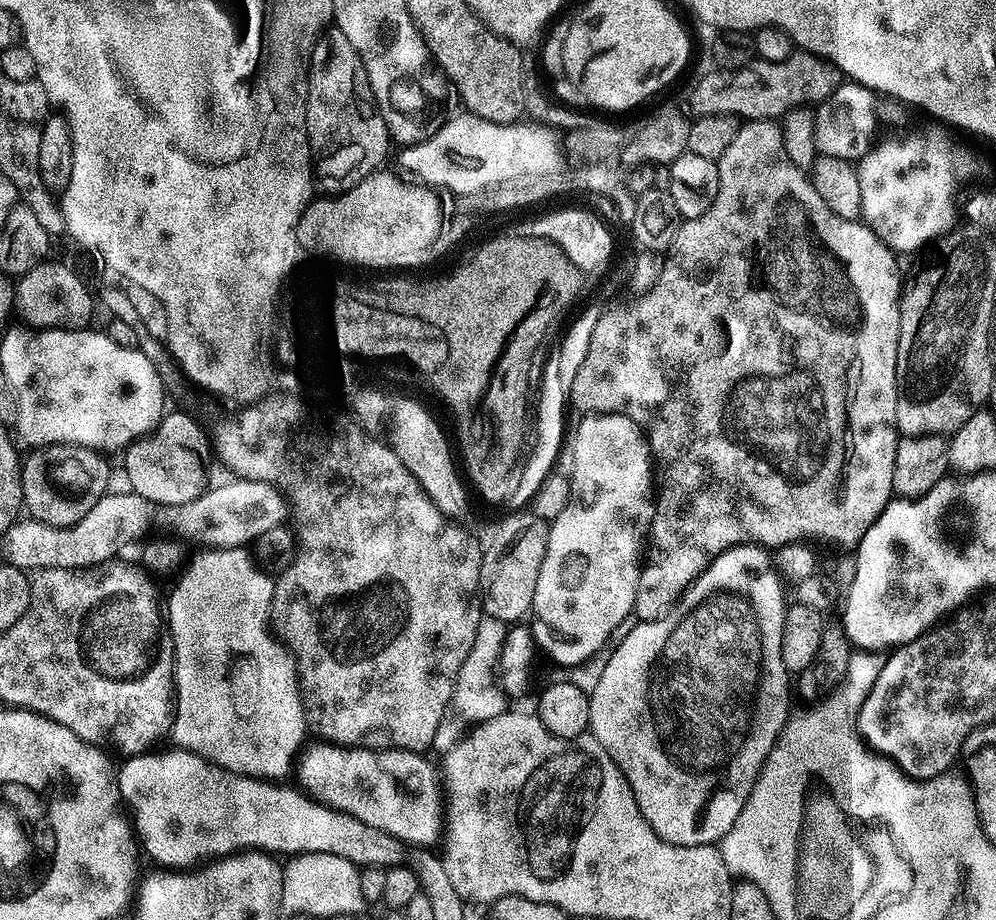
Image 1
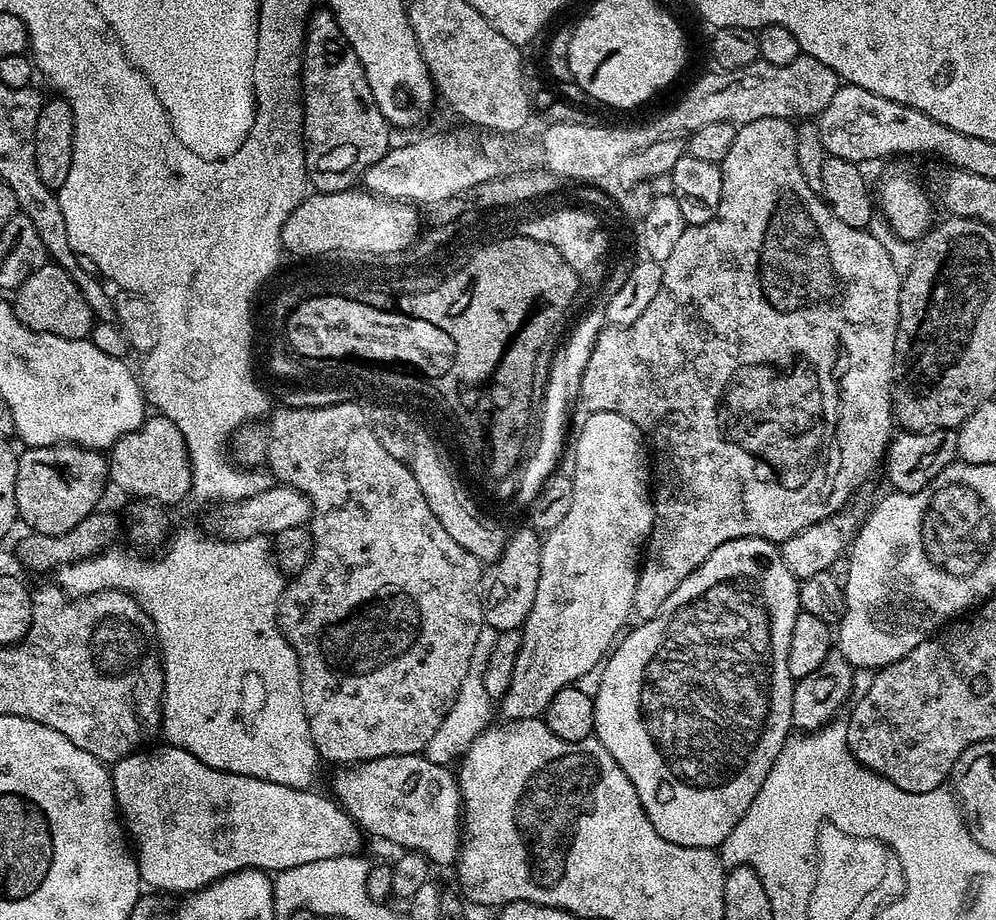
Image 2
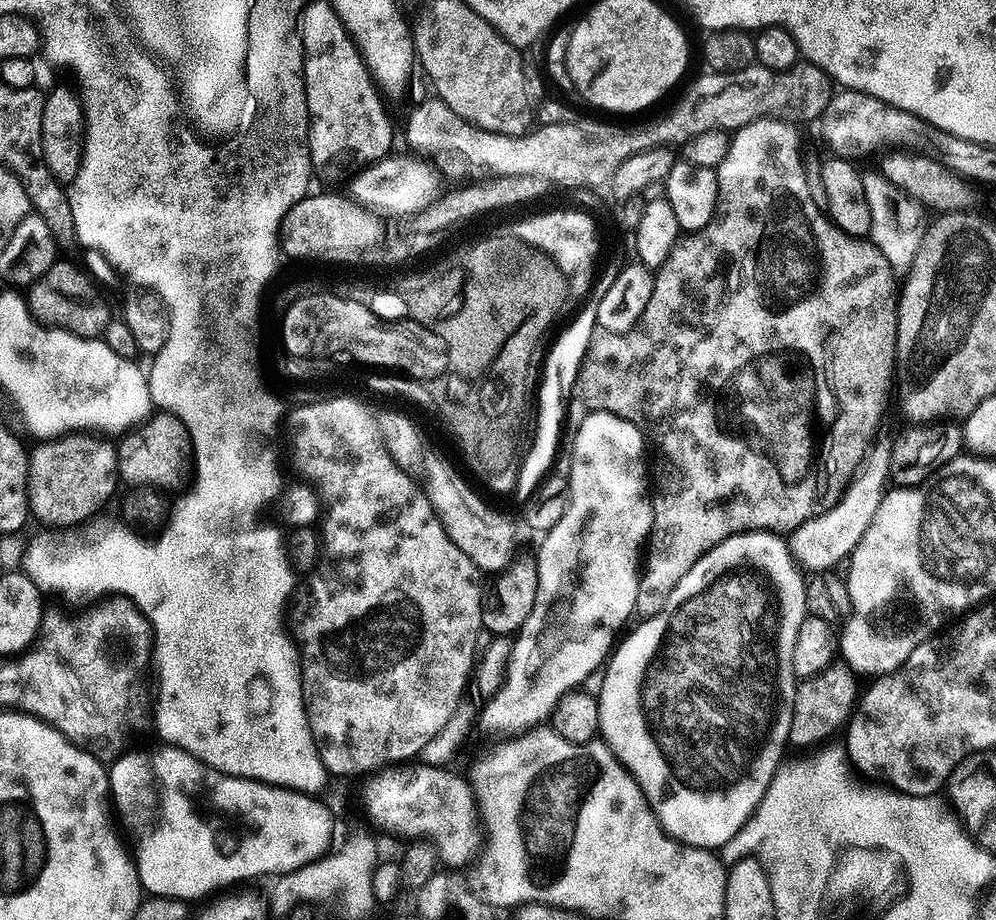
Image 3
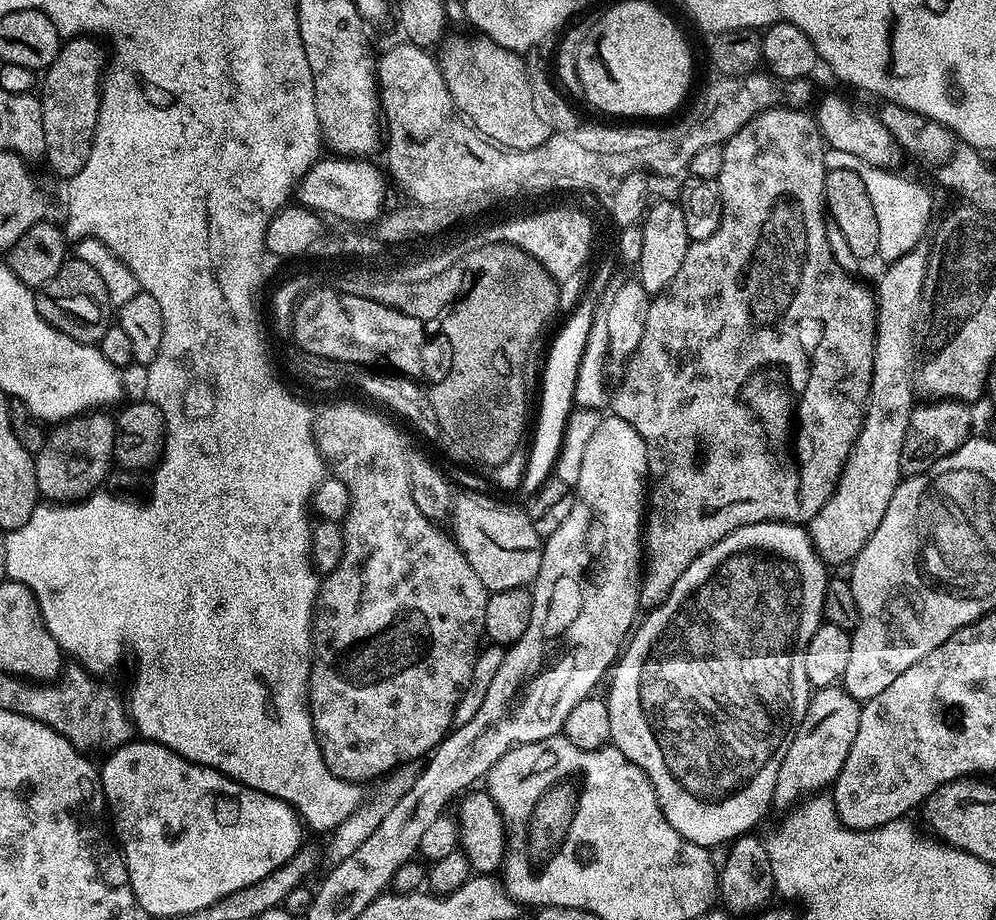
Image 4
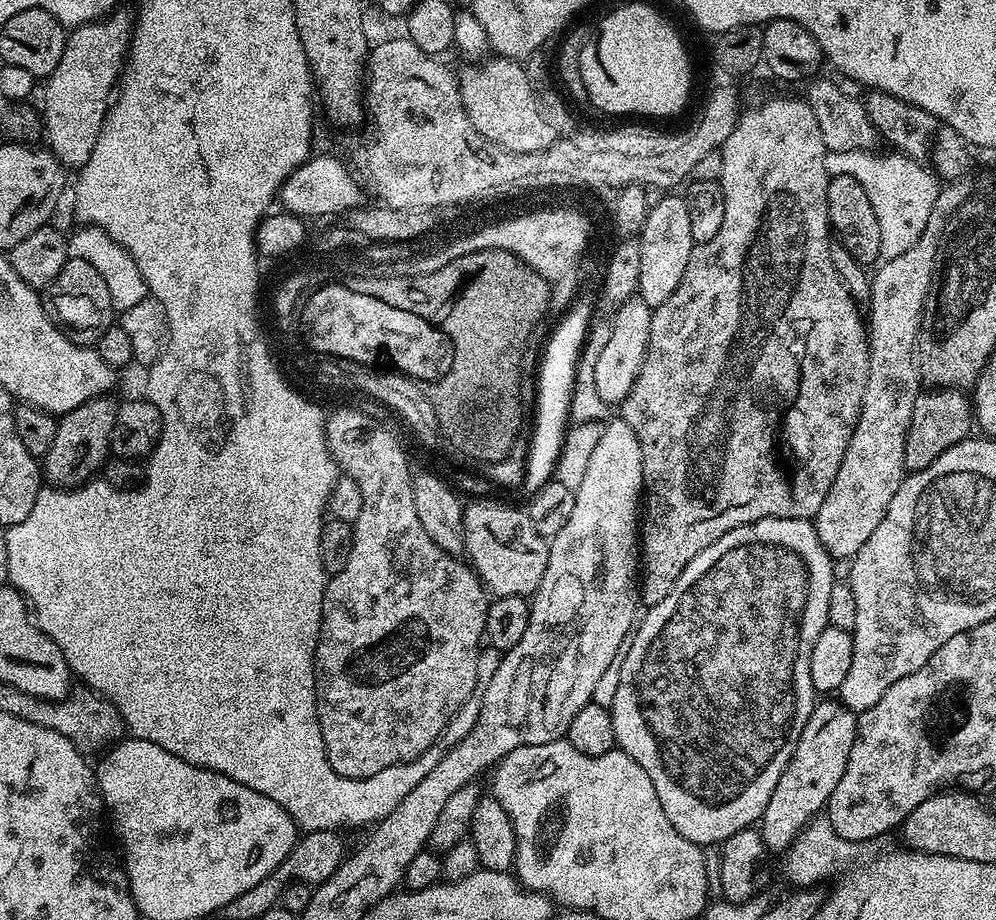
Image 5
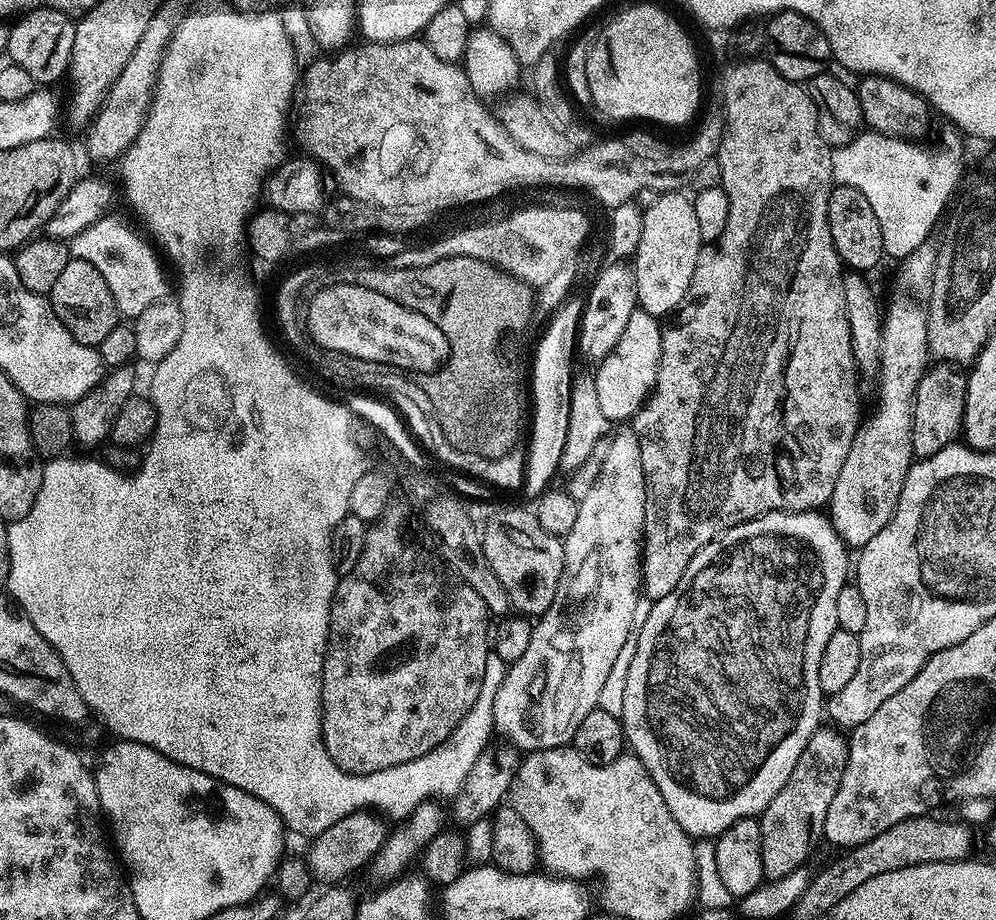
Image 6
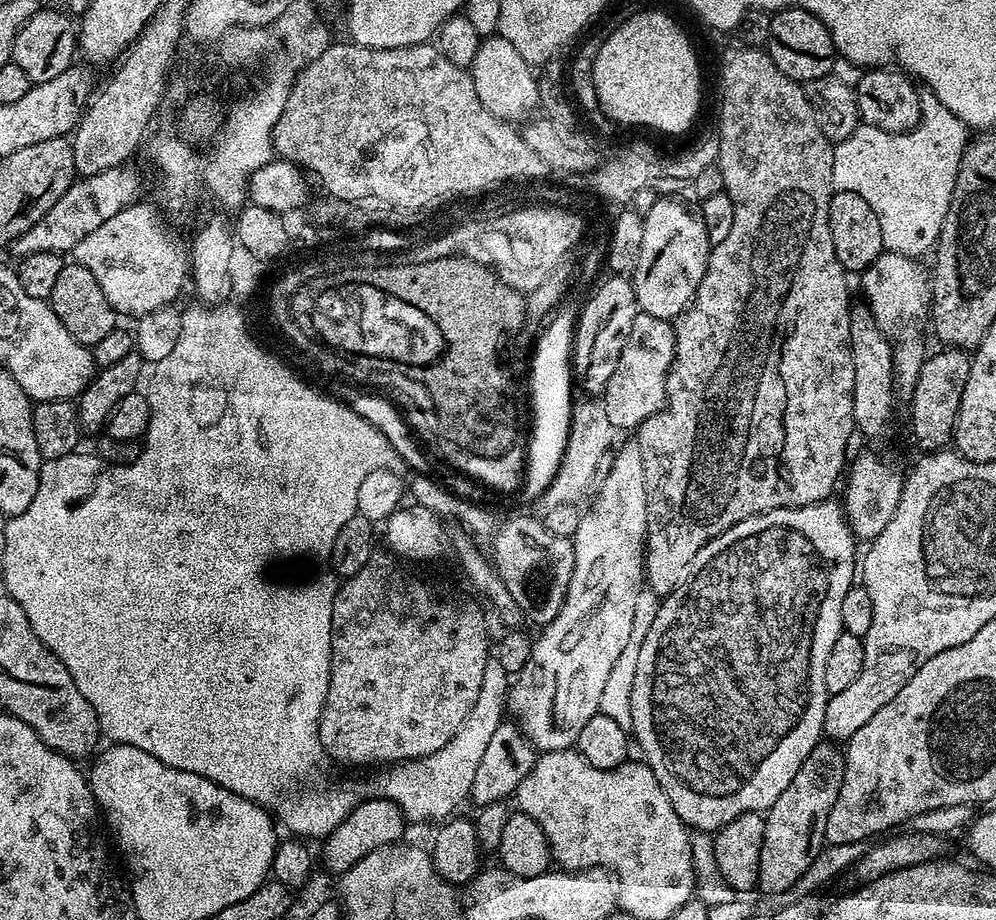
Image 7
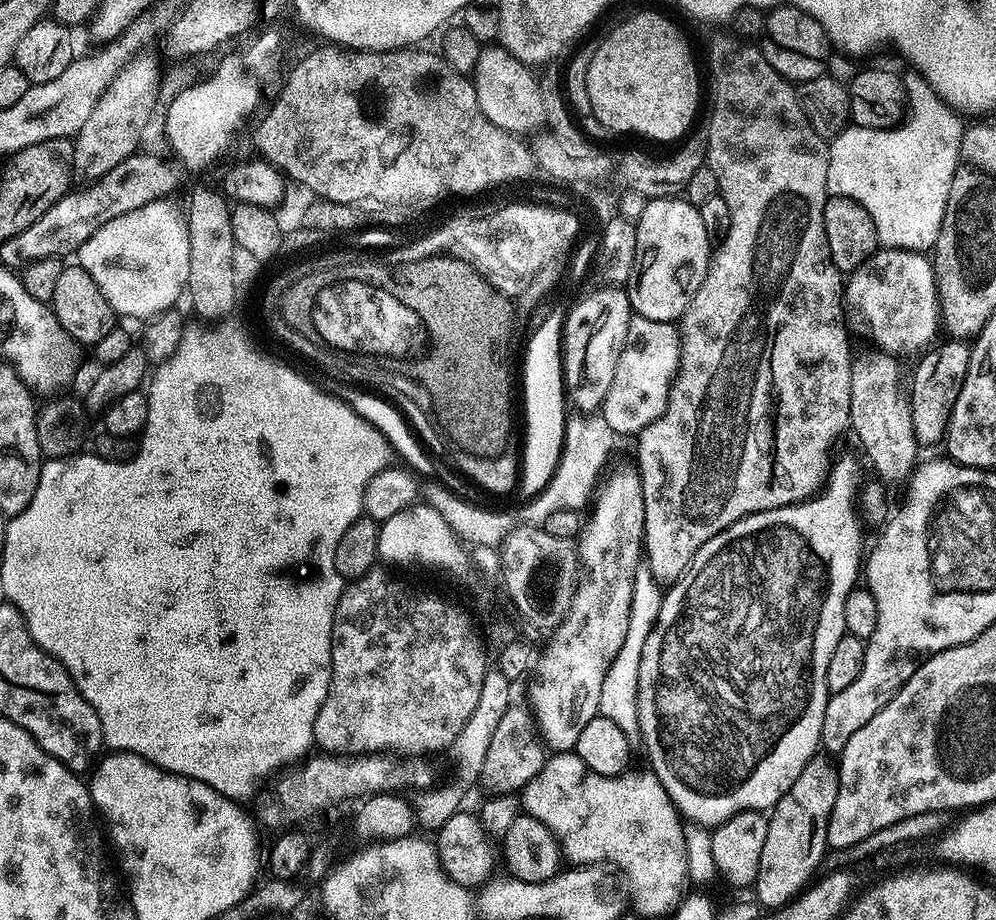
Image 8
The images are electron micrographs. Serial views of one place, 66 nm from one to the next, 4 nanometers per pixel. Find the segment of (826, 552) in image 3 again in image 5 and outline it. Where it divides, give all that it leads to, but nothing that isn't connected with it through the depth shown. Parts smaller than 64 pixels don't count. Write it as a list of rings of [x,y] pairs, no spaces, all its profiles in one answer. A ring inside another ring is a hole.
[[[965,174],[941,185],[918,242],[897,258],[884,260],[877,267],[878,272],[871,277],[870,314],[866,316],[870,370],[864,404],[860,407],[860,417],[850,438],[850,446],[846,446],[842,466],[834,478],[834,486],[830,486],[830,494],[826,494],[826,502],[822,502],[814,518],[822,546],[837,561],[847,561],[856,556],[862,546],[866,546],[866,538],[874,534],[874,529],[878,522],[882,522],[890,506],[890,498],[898,494],[898,486],[904,481],[906,434],[914,402],[922,391],[918,345],[924,304],[932,283],[937,247],[949,218],[973,197],[976,184],[970,177]]]

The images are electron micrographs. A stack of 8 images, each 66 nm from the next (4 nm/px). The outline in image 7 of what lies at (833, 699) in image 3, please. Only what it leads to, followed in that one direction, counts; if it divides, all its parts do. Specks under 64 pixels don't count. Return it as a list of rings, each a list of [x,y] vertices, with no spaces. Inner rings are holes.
[[[832,742],[816,744],[810,754],[806,754],[806,762],[798,766],[794,782],[790,782],[766,810],[756,883],[759,891],[769,892],[769,897],[775,898],[792,888],[826,844],[826,818],[830,818],[830,810],[834,810],[834,802],[838,802],[844,777],[844,752],[836,748],[839,747]]]

